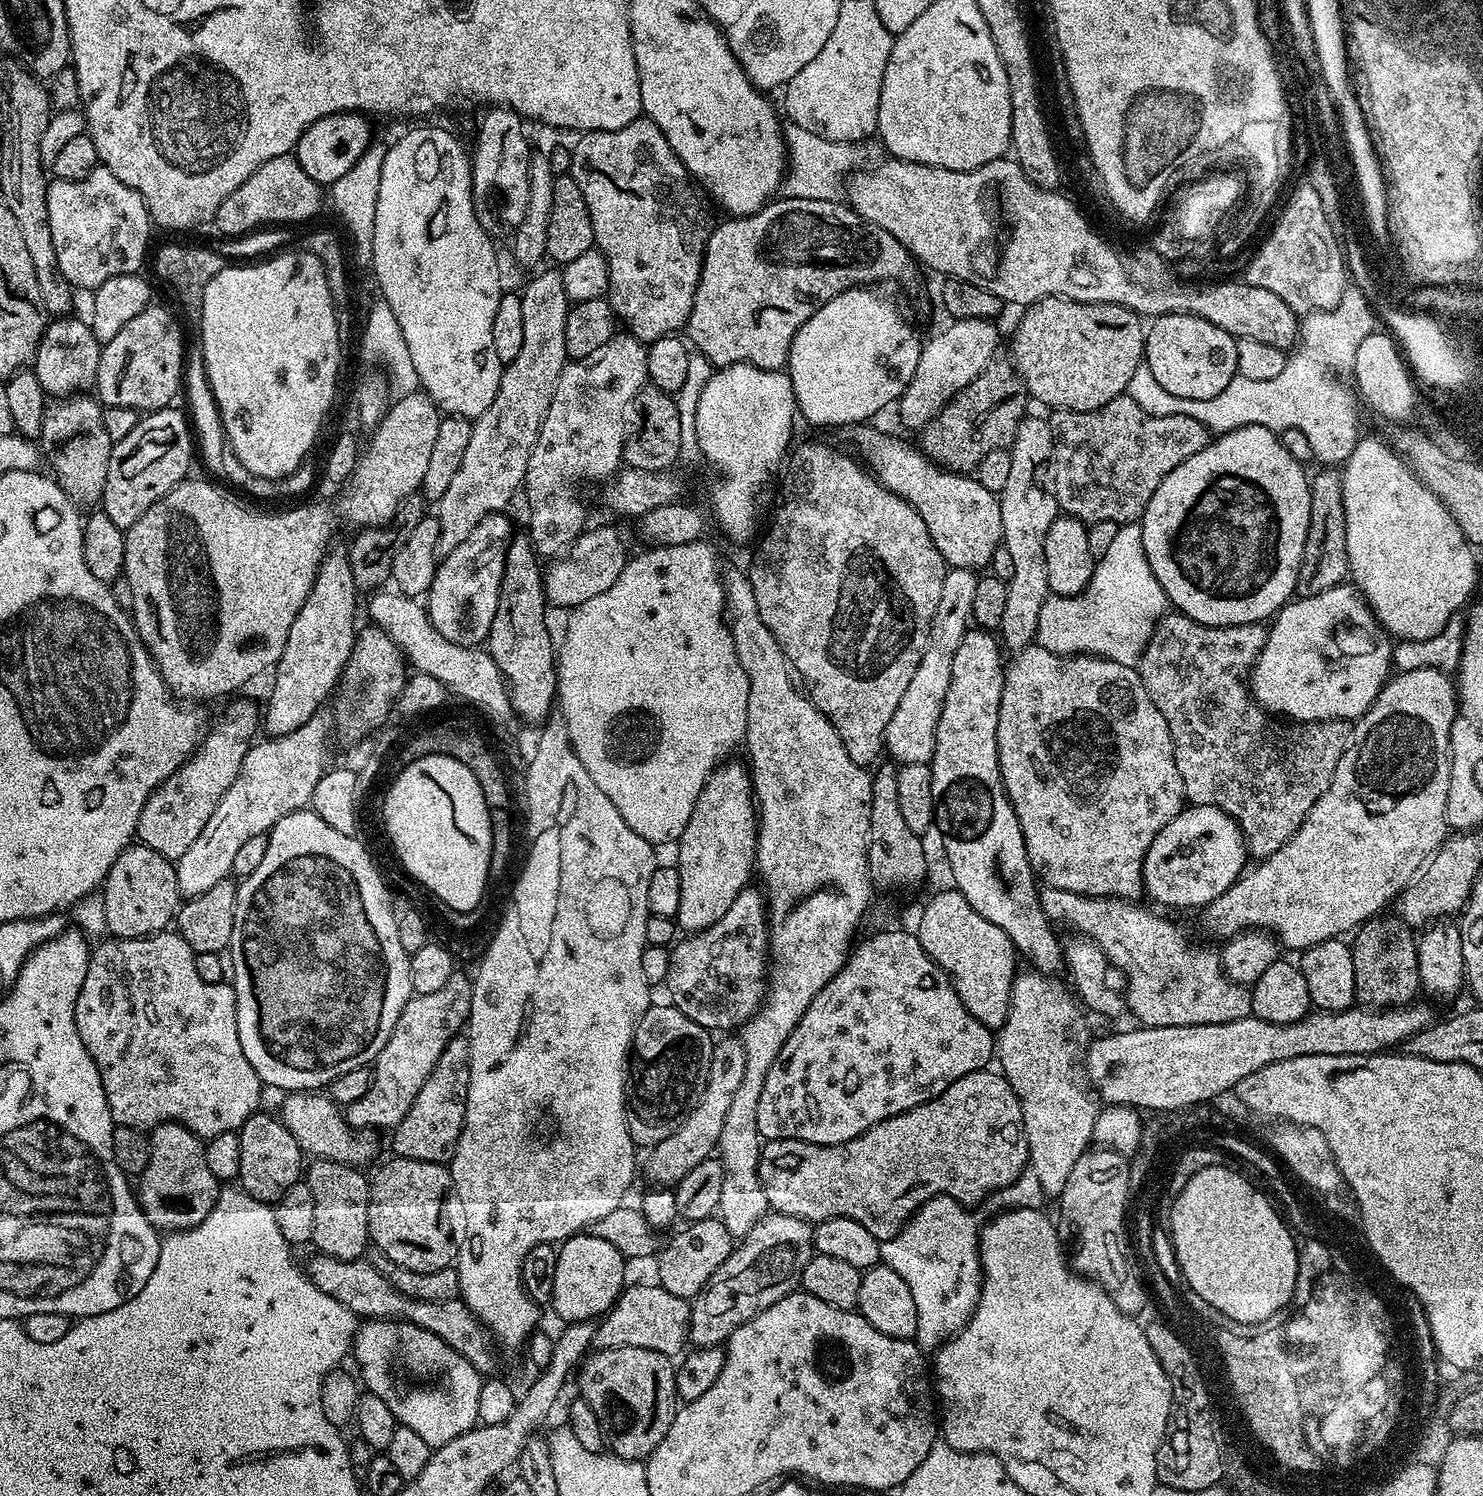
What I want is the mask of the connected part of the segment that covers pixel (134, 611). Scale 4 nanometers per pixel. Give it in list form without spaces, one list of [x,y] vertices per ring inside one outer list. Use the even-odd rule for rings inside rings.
[[[185,478],[185,480],[184,480],[184,481],[182,481],[182,483],[180,483],[180,484],[176,484],[176,485],[175,485],[175,486],[174,486],[174,487],[172,487],[172,488],[171,488],[171,489],[170,489],[170,490],[169,490],[169,492],[167,492],[167,493],[166,493],[166,495],[165,495],[165,496],[164,496],[164,497],[163,497],[163,498],[162,498],[162,499],[160,499],[160,500],[159,500],[159,501],[158,501],[158,502],[154,502],[154,503],[153,503],[153,504],[151,504],[151,505],[150,505],[150,507],[148,507],[148,509],[147,509],[147,510],[146,510],[146,514],[142,514],[142,518],[138,518],[138,522],[134,522],[134,524],[133,524],[133,525],[132,525],[132,526],[130,526],[130,527],[129,527],[129,528],[128,528],[128,529],[126,529],[126,531],[125,531],[125,533],[124,533],[124,571],[123,571],[123,573],[122,573],[122,580],[123,580],[123,583],[125,583],[125,582],[126,582],[126,583],[128,583],[128,592],[129,592],[129,594],[130,594],[130,595],[132,595],[132,608],[131,608],[131,607],[130,607],[130,615],[131,615],[131,618],[132,618],[132,624],[133,624],[133,626],[134,626],[134,627],[136,627],[136,633],[137,633],[137,634],[139,634],[139,635],[140,635],[140,640],[141,640],[141,642],[142,642],[142,643],[144,643],[144,647],[145,647],[145,648],[147,648],[147,649],[148,649],[148,652],[149,652],[149,654],[150,654],[150,655],[152,655],[152,660],[153,660],[153,662],[154,662],[154,663],[156,663],[156,669],[157,669],[157,670],[158,670],[158,671],[159,671],[159,672],[160,672],[160,676],[161,676],[161,677],[162,677],[162,679],[163,679],[163,680],[164,680],[164,684],[165,684],[165,686],[167,686],[167,687],[168,687],[168,690],[169,690],[169,692],[171,692],[171,693],[172,693],[172,695],[173,695],[173,697],[175,697],[175,699],[176,699],[176,700],[177,700],[177,701],[180,701],[180,702],[192,702],[192,701],[188,701],[188,700],[212,700],[212,699],[214,699],[214,698],[215,698],[215,696],[228,696],[228,695],[229,695],[229,696],[228,696],[228,697],[231,697],[231,696],[232,696],[232,695],[233,695],[233,694],[236,694],[236,693],[232,693],[232,694],[231,694],[231,692],[236,692],[236,691],[238,691],[238,690],[239,690],[239,688],[240,688],[240,687],[242,687],[242,686],[243,686],[243,684],[248,684],[248,683],[250,683],[250,682],[251,682],[251,680],[252,680],[252,679],[254,679],[254,678],[255,678],[255,676],[256,676],[256,675],[258,675],[258,674],[259,674],[259,672],[264,672],[264,671],[266,671],[266,670],[267,670],[267,668],[268,668],[268,671],[269,671],[269,670],[272,670],[272,669],[275,669],[275,666],[276,666],[276,663],[277,663],[277,662],[278,662],[278,661],[280,661],[280,659],[281,659],[281,658],[282,658],[282,650],[286,650],[286,638],[290,638],[290,626],[294,626],[294,618],[298,618],[298,610],[302,610],[302,606],[303,606],[303,605],[304,605],[304,603],[305,603],[305,602],[306,602],[306,598],[307,598],[307,597],[308,597],[308,595],[309,595],[309,594],[310,594],[310,590],[311,590],[311,589],[312,589],[312,587],[313,587],[313,586],[314,586],[314,578],[315,578],[315,577],[316,577],[316,575],[317,575],[317,574],[318,574],[318,570],[319,570],[319,569],[320,569],[320,563],[322,563],[322,561],[323,561],[323,560],[324,560],[324,555],[326,555],[326,554],[327,554],[327,553],[328,553],[328,552],[329,552],[329,551],[330,551],[330,545],[331,545],[331,544],[332,544],[332,543],[333,543],[333,541],[332,541],[332,542],[331,542],[331,540],[332,540],[332,535],[334,535],[334,534],[335,534],[335,532],[336,532],[336,512],[335,512],[335,510],[334,510],[334,509],[332,509],[332,508],[331,508],[331,506],[330,506],[330,505],[328,505],[328,504],[304,504],[304,505],[302,505],[302,506],[301,506],[301,508],[292,508],[292,509],[290,509],[290,510],[289,510],[289,512],[255,512],[255,510],[254,510],[254,509],[252,509],[252,508],[247,508],[247,506],[246,506],[246,505],[244,505],[244,504],[239,504],[239,502],[238,502],[238,501],[236,501],[236,500],[235,500],[235,498],[234,498],[234,497],[232,497],[232,496],[227,496],[227,494],[226,494],[226,493],[224,493],[224,492],[223,492],[223,490],[222,490],[222,489],[220,489],[220,488],[219,488],[219,486],[220,486],[220,487],[221,487],[221,485],[220,485],[220,484],[219,484],[219,483],[216,483],[216,482],[213,482],[213,481],[212,481],[212,480],[211,480],[211,479],[208,479],[208,480],[209,480],[209,481],[208,481],[208,480],[192,480],[192,479],[193,479],[193,478]]]

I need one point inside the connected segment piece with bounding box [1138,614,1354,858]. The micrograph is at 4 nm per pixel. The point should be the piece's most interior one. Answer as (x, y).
(1232, 754)

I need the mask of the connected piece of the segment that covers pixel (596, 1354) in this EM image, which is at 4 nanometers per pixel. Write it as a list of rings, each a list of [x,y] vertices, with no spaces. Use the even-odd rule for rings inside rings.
[[[634,1346],[589,1351],[579,1365],[579,1395],[594,1410],[611,1455],[643,1461],[666,1438],[678,1411],[673,1361],[654,1350]]]

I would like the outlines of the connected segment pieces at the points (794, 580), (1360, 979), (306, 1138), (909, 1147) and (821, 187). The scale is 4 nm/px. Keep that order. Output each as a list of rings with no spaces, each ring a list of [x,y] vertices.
[[[804,444],[796,453],[795,451],[791,453],[790,463],[786,468],[788,477],[785,480],[783,477],[782,480],[784,493],[782,491],[779,493],[778,503],[770,516],[772,525],[769,526],[764,541],[757,546],[752,568],[749,567],[747,573],[754,590],[754,602],[758,602],[758,614],[762,614],[762,622],[768,627],[770,634],[774,634],[793,673],[799,677],[802,684],[804,679],[803,687],[807,696],[814,702],[817,710],[826,714],[834,730],[838,730],[838,738],[842,738],[846,754],[850,754],[850,758],[854,758],[858,766],[868,768],[881,759],[880,752],[882,756],[885,751],[886,726],[890,726],[890,718],[894,718],[894,710],[898,710],[898,702],[902,702],[902,694],[906,694],[906,686],[910,686],[910,678],[914,678],[914,670],[918,670],[918,662],[922,662],[922,654],[926,650],[930,634],[930,622],[934,618],[934,609],[938,606],[938,597],[942,594],[946,565],[938,546],[934,546],[930,538],[930,530],[926,530],[926,522],[922,522],[916,507],[898,494],[894,494],[886,486],[882,486],[875,475],[855,455],[853,456],[847,456],[846,453],[839,452],[828,444]]]
[[[1373,918],[1361,924],[1355,929],[1351,937],[1353,940],[1350,940],[1356,999],[1361,1005],[1377,1010],[1411,1004],[1417,999],[1416,992],[1421,991],[1417,941],[1414,939],[1413,929],[1402,926],[1401,921],[1396,918],[1392,921],[1380,919],[1384,918]]]
[[[312,1090],[290,1092],[283,1097],[278,1118],[294,1134],[300,1151],[312,1158],[333,1160],[353,1166],[365,1166],[376,1156],[380,1144],[376,1141],[377,1133],[372,1130],[353,1128],[348,1123],[341,1105],[335,1104],[326,1094],[317,1094]]]
[[[996,1070],[966,1074],[946,1086],[942,1094],[930,1098],[930,1102],[878,1122],[850,1142],[811,1144],[801,1140],[770,1140],[760,1149],[760,1181],[771,1211],[809,1222],[829,1220],[831,1216],[850,1218],[866,1226],[879,1241],[894,1238],[905,1222],[936,1196],[949,1196],[962,1205],[973,1206],[991,1192],[996,1194],[1010,1186],[1028,1167],[1022,1106],[1008,1079]]]
[[[791,122],[785,125],[784,141],[788,165],[786,194],[790,197],[813,198],[814,201],[837,201],[843,193],[846,177],[867,163],[865,160],[868,152],[863,143],[834,142]]]

